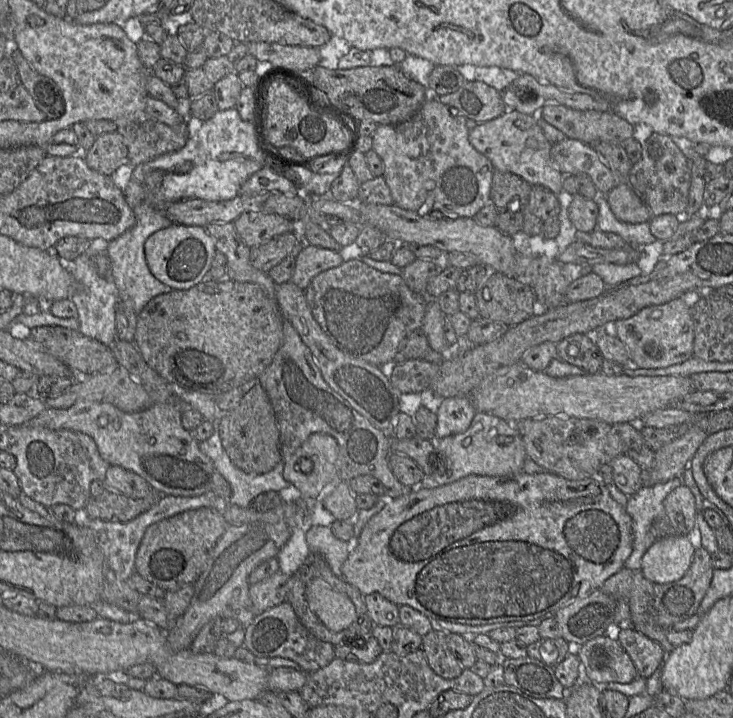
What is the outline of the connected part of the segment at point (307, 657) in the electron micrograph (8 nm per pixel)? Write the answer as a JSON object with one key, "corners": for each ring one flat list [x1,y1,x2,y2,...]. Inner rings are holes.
{"corners":[[287,601,255,615,251,624,245,628,244,646,256,657,281,657,292,660,306,673,328,666,335,658,335,647,313,636,301,624]]}

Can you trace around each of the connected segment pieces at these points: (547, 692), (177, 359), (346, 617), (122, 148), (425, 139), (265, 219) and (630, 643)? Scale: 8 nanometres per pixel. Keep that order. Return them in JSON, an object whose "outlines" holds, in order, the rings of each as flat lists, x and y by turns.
{"outlines":[[[529,656,504,658,501,665,506,685,537,699,563,699,564,687,556,678,554,668]],[[205,278,185,290,151,299,137,314,133,343,144,360,176,388,218,396,258,378,283,339,284,316,277,300,250,282]],[[320,578,310,584,307,600,311,610,332,632,346,629,356,618,352,601]],[[120,129,99,135,92,147,85,153,81,153,81,156,91,169,110,176,127,163,126,138]],[[428,95,427,99,421,106,421,108,412,116,409,120,404,121,399,124,389,124,389,125,378,125,376,130,372,135,374,150,382,159,385,170,383,177,391,191,394,204,400,208,411,210,417,214,429,217,429,218,459,218,459,217,470,217,473,218,476,213,483,208,490,201,490,191,492,178,494,174,494,167,491,161,478,152,469,141,469,132,472,128,472,121,464,117,459,113,459,111,453,107,448,107,441,103,435,96]],[[243,213,233,221,234,227,249,248,255,248,275,236,296,231,296,223,278,214]],[[632,626,623,627,617,641,631,658,638,677,644,679,660,668,667,656,659,643,636,631]]]}

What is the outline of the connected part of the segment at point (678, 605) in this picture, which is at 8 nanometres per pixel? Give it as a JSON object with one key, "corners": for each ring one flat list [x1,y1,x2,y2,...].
{"corners":[[700,547,695,550,688,570,679,580,655,583,648,580,641,569,632,570,623,567,606,579,600,590,628,604,631,625,635,622,653,622,660,627,671,628,673,624,692,616,697,611,710,586,713,571,710,553]]}

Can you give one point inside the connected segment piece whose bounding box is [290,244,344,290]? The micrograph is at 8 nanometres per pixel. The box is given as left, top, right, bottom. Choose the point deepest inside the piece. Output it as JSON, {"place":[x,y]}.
{"place":[311,260]}

